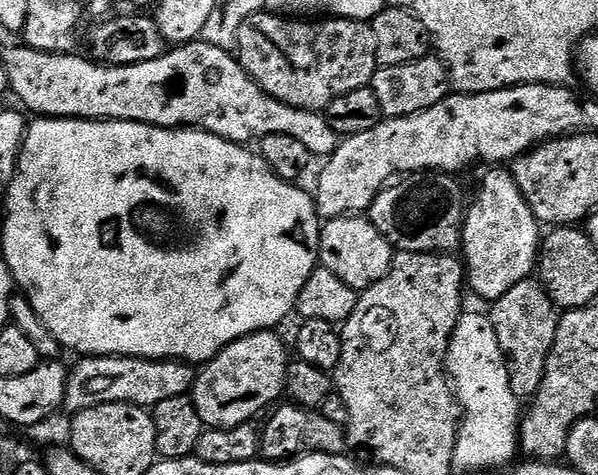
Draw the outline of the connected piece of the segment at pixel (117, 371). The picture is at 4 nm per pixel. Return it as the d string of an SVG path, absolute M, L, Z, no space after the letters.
M84 356L80 363L68 371L68 388L63 409L69 410L69 415L81 414L86 408L98 408L102 404L115 402L130 402L133 406L151 408L162 404L162 400L171 400L174 396L182 396L191 391L196 382L197 371L189 363L175 360L157 360L154 358L114 358L111 356Z

